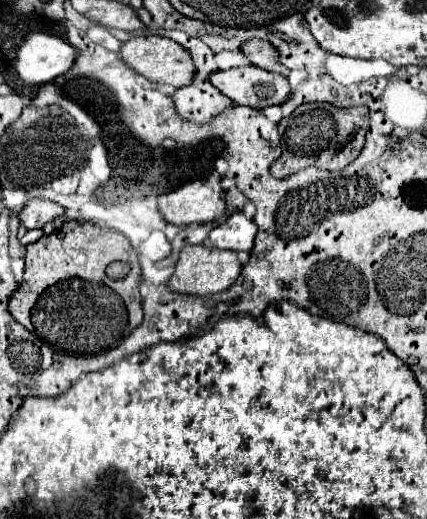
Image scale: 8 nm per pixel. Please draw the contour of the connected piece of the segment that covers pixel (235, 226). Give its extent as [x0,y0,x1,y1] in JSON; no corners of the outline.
[210,213,256,251]

